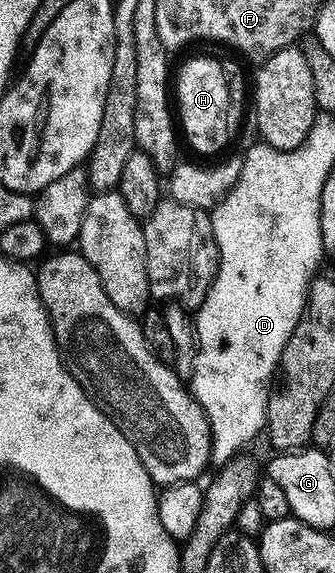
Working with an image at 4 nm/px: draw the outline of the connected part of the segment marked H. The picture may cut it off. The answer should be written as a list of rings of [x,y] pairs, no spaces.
[[[198,55],[188,60],[179,71],[177,68],[176,83],[177,79],[176,119],[184,139],[186,134],[191,149],[202,155],[214,155],[224,150],[230,137],[230,83],[226,80],[225,69],[216,60]]]

